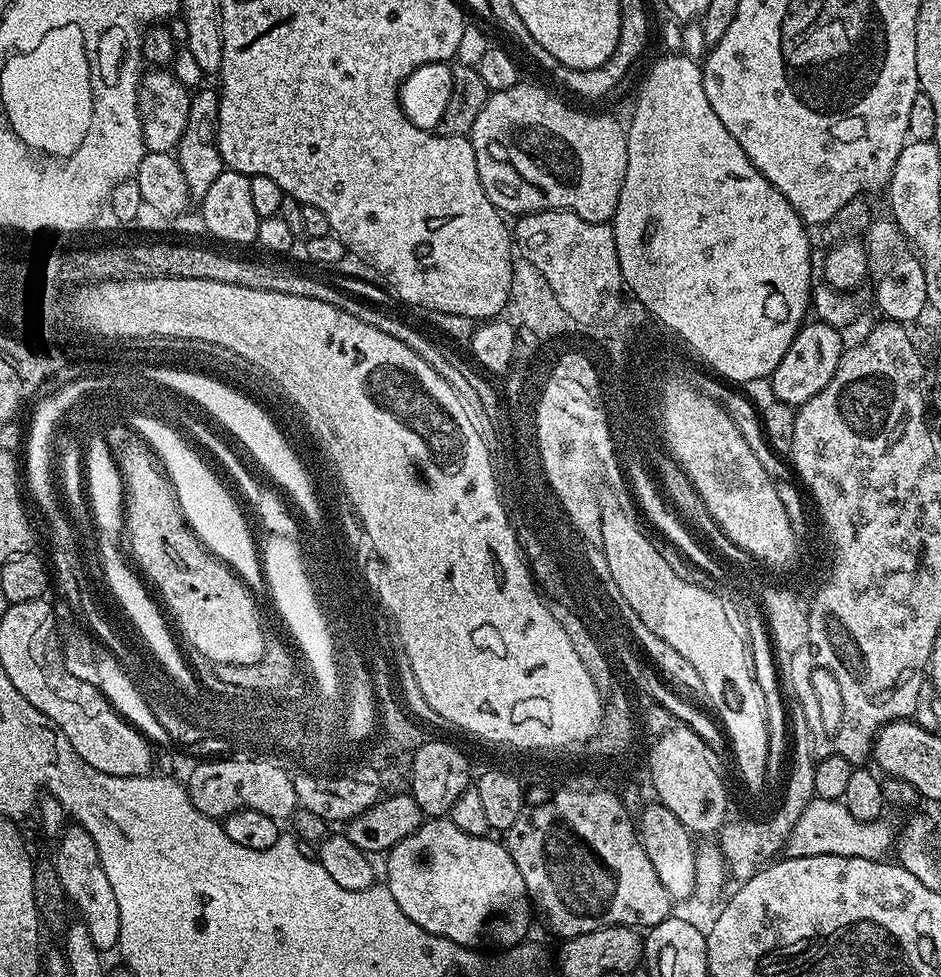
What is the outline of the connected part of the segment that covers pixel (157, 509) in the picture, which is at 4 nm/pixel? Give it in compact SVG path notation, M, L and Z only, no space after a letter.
M127 438L125 442L117 443L114 455L120 476L124 479L123 531L126 533L127 547L128 544L132 547L131 559L134 564L136 559L135 567L151 574L154 582L160 583L162 598L168 599L170 610L178 617L178 626L186 633L186 638L193 640L194 646L202 649L202 654L207 654L217 662L247 662L249 658L256 657L256 618L260 612L248 616L248 600L254 594L228 565L213 556L193 534L180 509L176 490L156 459L155 452L142 445L140 440Z

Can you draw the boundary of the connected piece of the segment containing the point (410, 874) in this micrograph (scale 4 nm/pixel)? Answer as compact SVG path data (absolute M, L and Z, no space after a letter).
M448 818L425 819L420 828L414 830L414 834L402 838L402 842L395 844L386 856L386 859L388 859L388 880L386 880L386 886L390 890L394 902L398 902L402 914L406 914L406 918L410 918L418 926L422 926L422 930L426 930L430 934L441 936L447 940L453 940L456 944L463 944L465 946L484 946L480 944L504 944L500 946L519 945L523 941L520 939L528 932L528 912L530 913L528 891L522 882L522 874L518 870L518 866L508 852L507 847L501 841L499 844L498 841L492 839L488 836L466 834L466 830L458 830L458 826L454 826L451 819Z

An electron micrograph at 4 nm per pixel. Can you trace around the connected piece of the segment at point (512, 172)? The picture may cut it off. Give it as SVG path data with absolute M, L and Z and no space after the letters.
M521 82L510 90L493 92L482 106L470 133L474 158L478 162L478 178L486 198L495 207L518 216L521 209L563 210L578 214L586 222L602 224L616 214L618 198L628 165L628 133L625 125L612 116L587 116L563 104L552 92L536 84Z

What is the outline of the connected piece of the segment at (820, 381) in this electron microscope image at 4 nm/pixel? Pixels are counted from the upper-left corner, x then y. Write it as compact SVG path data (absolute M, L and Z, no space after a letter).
M819 322L805 323L796 333L794 342L790 342L790 350L782 354L782 362L778 362L772 371L770 379L774 394L782 403L791 406L810 402L810 398L814 398L814 394L821 392L826 382L834 378L834 370L838 370L838 362L845 351L841 329Z

